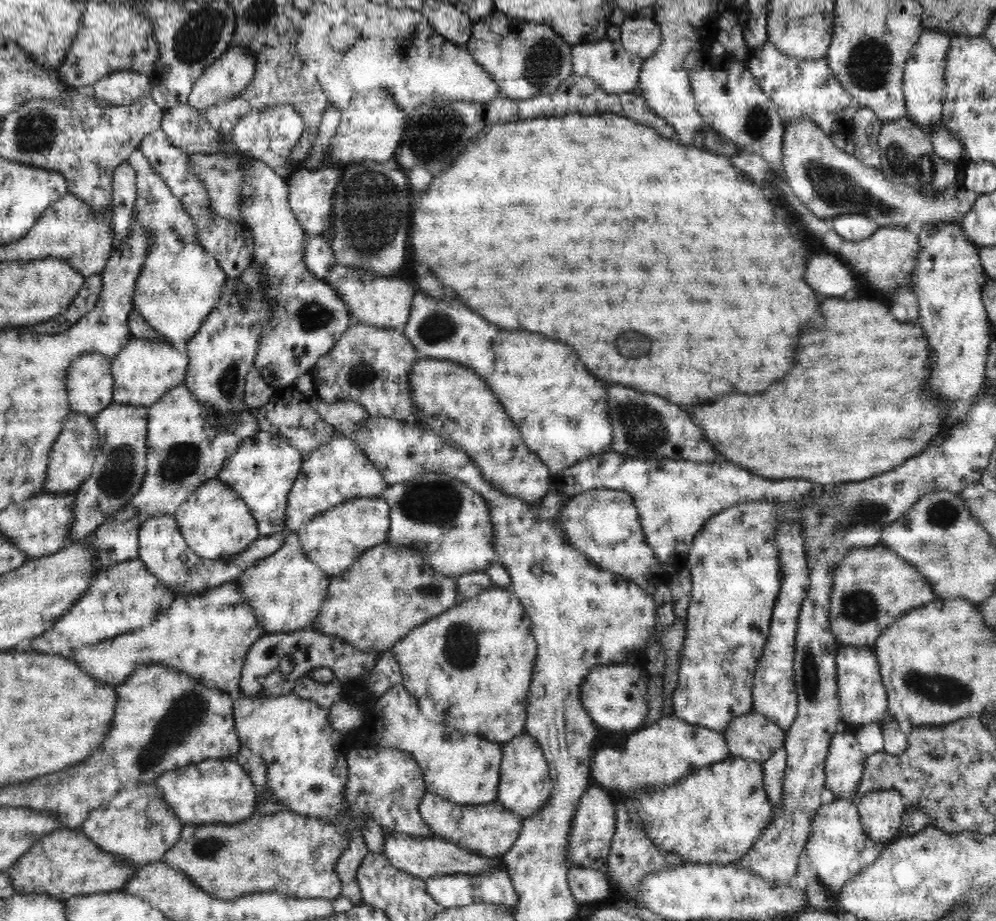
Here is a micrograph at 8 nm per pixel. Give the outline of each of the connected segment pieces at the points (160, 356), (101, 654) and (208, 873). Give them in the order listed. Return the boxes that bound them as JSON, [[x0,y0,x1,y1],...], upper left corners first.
[[112,336,188,406],[74,579,266,701],[164,810,352,902]]

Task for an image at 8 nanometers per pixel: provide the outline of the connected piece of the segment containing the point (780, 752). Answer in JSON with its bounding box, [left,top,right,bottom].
[761,747,787,804]

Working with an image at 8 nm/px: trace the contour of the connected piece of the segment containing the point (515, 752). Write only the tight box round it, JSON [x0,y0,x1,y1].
[498,733,552,819]

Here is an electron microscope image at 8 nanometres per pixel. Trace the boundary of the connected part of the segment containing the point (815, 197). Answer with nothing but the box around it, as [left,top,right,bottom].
[782,118,979,235]

